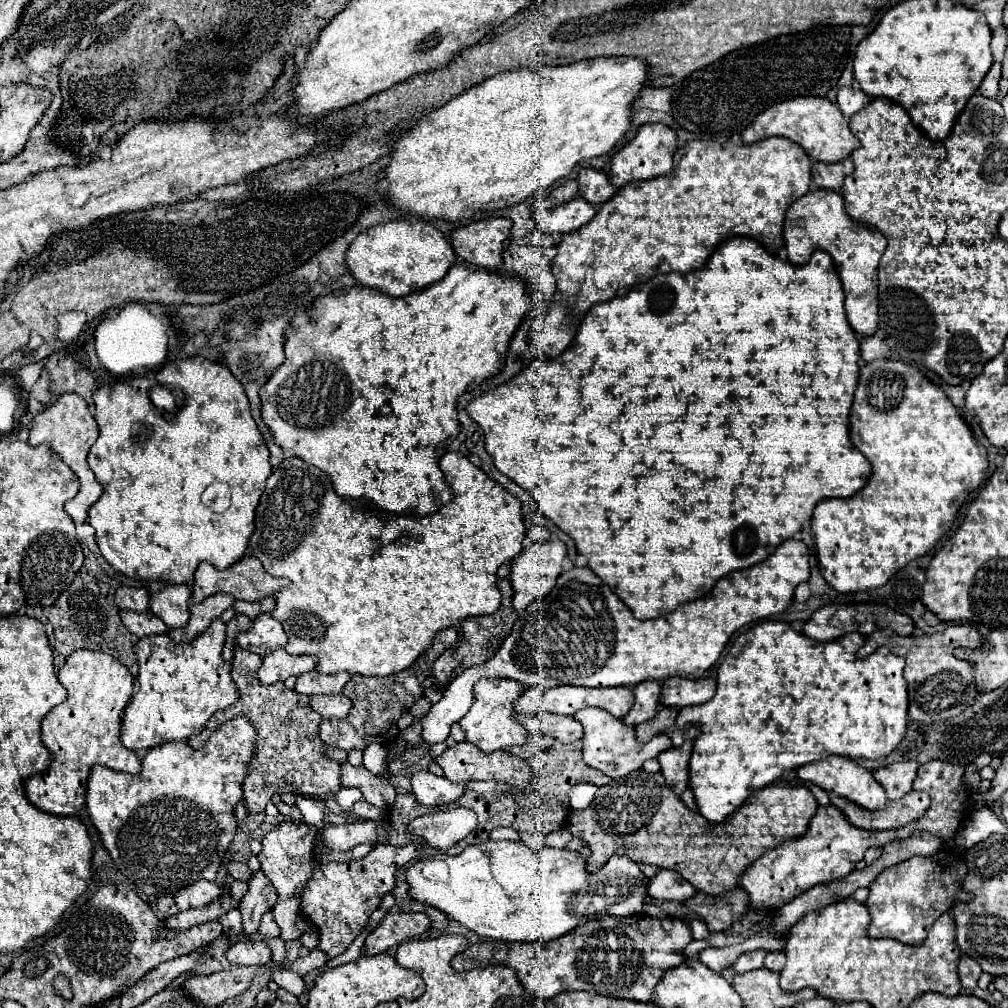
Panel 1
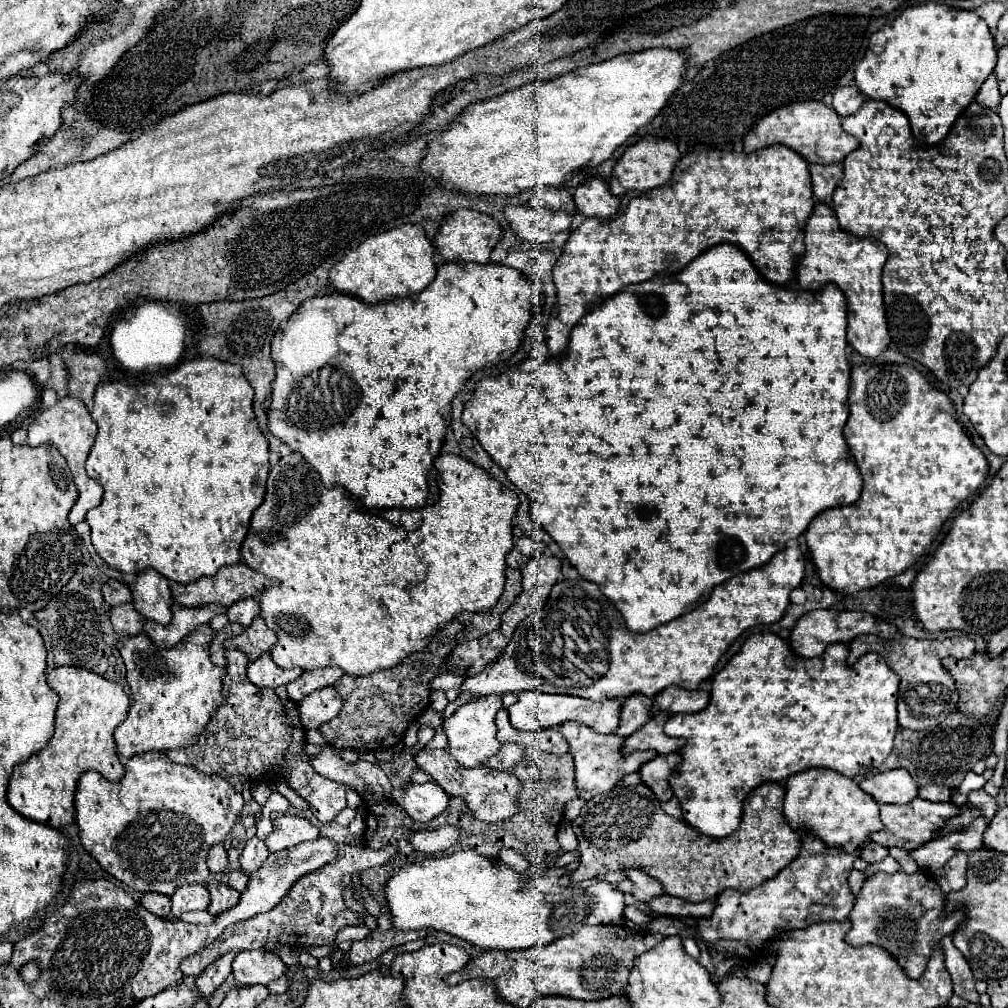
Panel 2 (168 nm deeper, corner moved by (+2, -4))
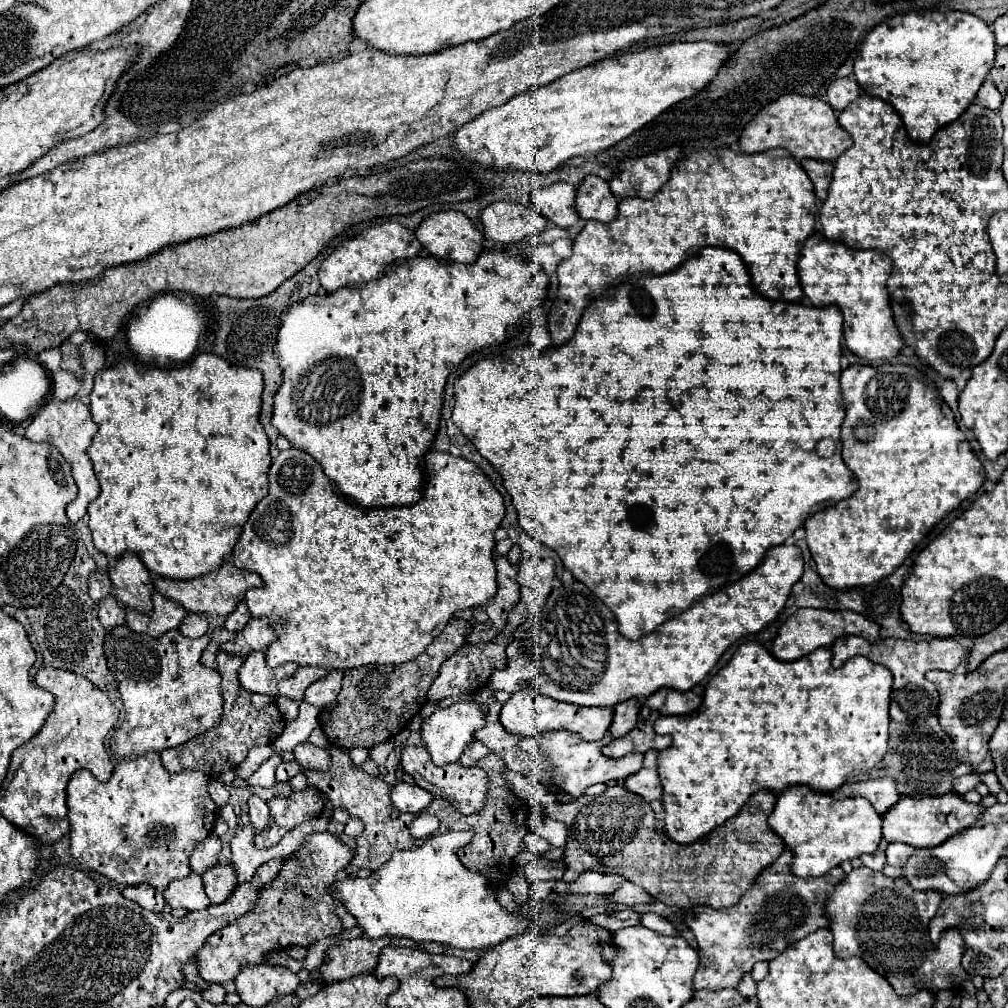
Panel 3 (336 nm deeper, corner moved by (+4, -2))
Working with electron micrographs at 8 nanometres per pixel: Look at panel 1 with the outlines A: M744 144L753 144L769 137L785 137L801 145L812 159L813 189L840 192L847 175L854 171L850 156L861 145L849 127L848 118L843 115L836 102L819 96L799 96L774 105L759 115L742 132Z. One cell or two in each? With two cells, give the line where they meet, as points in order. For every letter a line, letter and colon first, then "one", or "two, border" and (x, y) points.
A: two, border (849, 158), (834, 162), (812, 162)

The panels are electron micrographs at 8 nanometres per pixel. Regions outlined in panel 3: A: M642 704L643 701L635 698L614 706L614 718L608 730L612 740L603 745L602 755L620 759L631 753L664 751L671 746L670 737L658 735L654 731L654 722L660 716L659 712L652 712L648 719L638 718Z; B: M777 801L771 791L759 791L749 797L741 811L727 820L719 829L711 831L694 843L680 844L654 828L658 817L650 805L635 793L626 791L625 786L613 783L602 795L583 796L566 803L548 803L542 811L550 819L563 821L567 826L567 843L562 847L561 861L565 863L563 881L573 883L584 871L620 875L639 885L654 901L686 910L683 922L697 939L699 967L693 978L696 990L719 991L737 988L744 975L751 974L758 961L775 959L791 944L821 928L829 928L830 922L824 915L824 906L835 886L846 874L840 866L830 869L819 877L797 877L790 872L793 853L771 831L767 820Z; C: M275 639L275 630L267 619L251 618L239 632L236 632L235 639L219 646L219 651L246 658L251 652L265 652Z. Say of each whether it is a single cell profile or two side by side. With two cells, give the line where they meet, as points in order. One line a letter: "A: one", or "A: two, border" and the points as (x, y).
A: two, border (639, 719), (634, 724), (634, 727), (623, 736), (612, 738)
B: two, border (786, 848), (754, 878), (753, 885), (733, 904), (718, 909), (697, 904), (686, 910)
C: one

